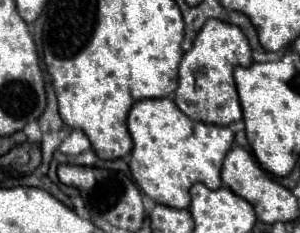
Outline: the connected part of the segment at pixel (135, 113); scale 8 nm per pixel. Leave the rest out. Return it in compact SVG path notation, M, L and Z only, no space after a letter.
M167 97L137 101L129 111L127 127L133 139L129 169L141 191L155 203L187 209L191 201L189 189L195 183L205 183L209 189L221 187L221 165L235 139L229 127L191 121Z

